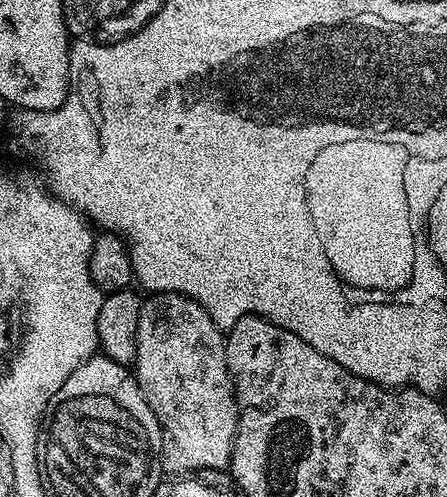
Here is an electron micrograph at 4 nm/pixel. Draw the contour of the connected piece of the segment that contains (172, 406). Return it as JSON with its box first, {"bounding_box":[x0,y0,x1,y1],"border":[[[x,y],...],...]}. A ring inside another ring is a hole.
{"bounding_box":[134,293,240,475],"border":[[[153,293],[140,306],[134,376],[140,393],[160,424],[162,465],[172,475],[192,475],[195,469],[224,469],[232,464],[232,448],[240,422],[236,389],[228,374],[224,354],[225,334],[210,315],[193,299],[181,293]]]}

